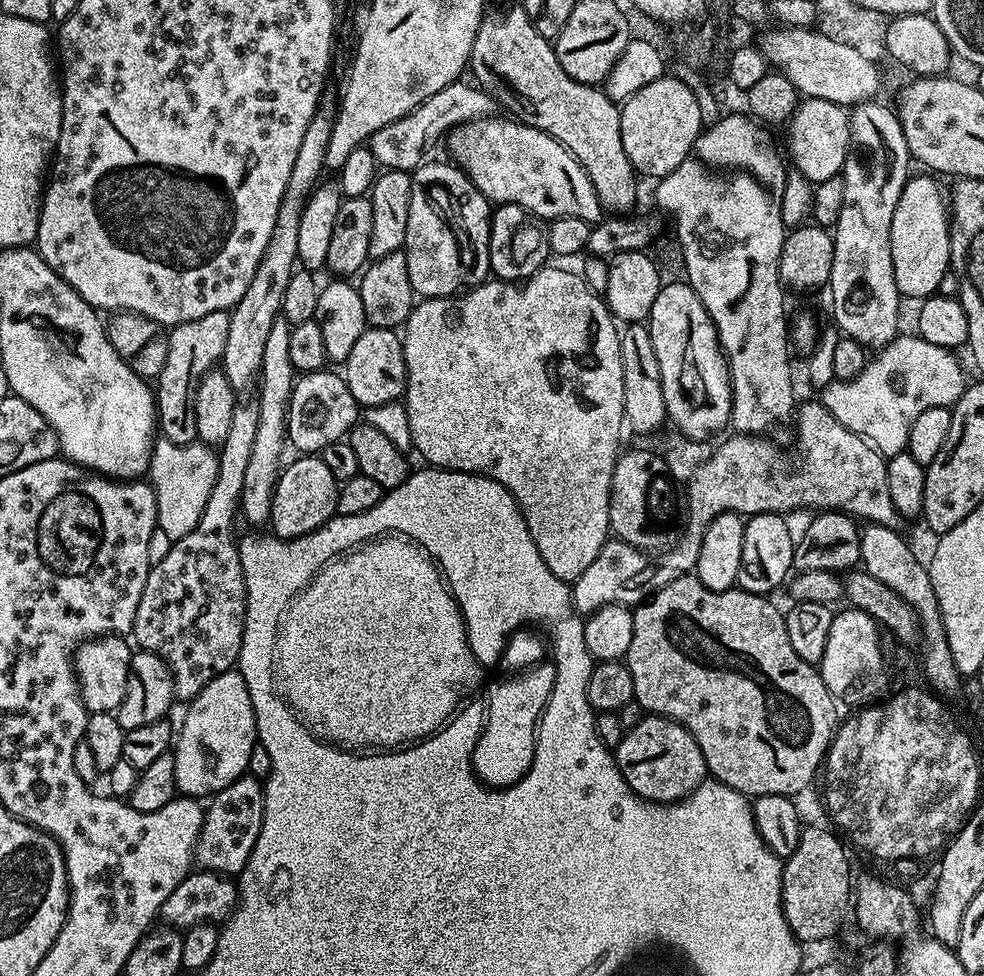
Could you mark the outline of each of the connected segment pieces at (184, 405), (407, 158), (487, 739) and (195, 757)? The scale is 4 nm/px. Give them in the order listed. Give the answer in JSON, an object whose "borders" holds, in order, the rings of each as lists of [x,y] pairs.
{"borders":[[[[215,312],[202,314],[202,318],[194,318],[190,322],[182,322],[168,332],[166,364],[154,381],[158,432],[161,437],[176,445],[190,445],[197,439],[192,401],[196,364],[219,365],[220,355],[226,350],[226,333],[229,330],[228,312]]],[[[459,80],[450,86],[432,94],[426,102],[422,102],[410,114],[402,119],[396,119],[388,126],[376,131],[369,140],[368,147],[375,156],[379,167],[383,169],[398,169],[399,172],[412,172],[424,160],[424,148],[429,136],[434,140],[443,137],[450,129],[466,121],[483,120],[495,113],[494,100],[481,87],[473,83],[466,84]]],[[[541,662],[531,669],[530,674],[512,674],[508,677],[509,680],[502,681],[488,696],[488,717],[484,720],[484,728],[479,729],[480,740],[472,752],[472,767],[476,770],[476,777],[490,788],[509,788],[512,784],[517,784],[530,770],[536,753],[540,715],[552,697],[556,669],[551,663]]],[[[238,670],[218,674],[206,686],[202,686],[199,694],[190,701],[184,712],[184,721],[178,724],[178,733],[172,750],[175,762],[175,784],[177,791],[188,798],[211,797],[238,777],[245,775],[249,766],[250,754],[258,743],[256,739],[256,719],[254,706],[250,702],[250,690],[246,690],[246,682]]]]}

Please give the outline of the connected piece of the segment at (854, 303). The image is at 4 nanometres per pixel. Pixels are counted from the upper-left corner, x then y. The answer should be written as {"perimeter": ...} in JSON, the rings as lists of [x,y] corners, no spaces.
{"perimeter":[[[873,98],[857,104],[848,118],[850,142],[842,169],[842,206],[834,225],[833,269],[826,285],[832,291],[832,316],[840,332],[868,350],[885,348],[901,331],[902,297],[894,282],[890,222],[894,222],[894,206],[910,175],[908,143],[899,115],[880,102]]]}

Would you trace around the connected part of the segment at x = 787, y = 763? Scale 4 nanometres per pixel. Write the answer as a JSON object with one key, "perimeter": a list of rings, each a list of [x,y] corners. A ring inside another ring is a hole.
{"perimeter":[[[695,574],[674,578],[674,582],[662,586],[644,603],[635,605],[632,613],[634,638],[630,638],[630,650],[626,657],[630,678],[634,678],[632,699],[641,704],[645,713],[665,716],[666,719],[681,724],[698,742],[698,750],[702,750],[702,758],[706,758],[708,776],[749,798],[770,794],[795,797],[796,792],[802,791],[815,776],[817,779],[828,755],[828,745],[832,743],[832,737],[835,736],[838,727],[838,719],[836,720],[838,701],[832,697],[830,690],[826,690],[826,682],[822,682],[817,665],[798,658],[798,653],[794,650],[794,646],[790,646],[790,637],[786,634],[785,613],[779,612],[770,601],[768,596],[747,592],[739,586],[730,587],[724,592],[715,592],[702,586],[702,582]]]}

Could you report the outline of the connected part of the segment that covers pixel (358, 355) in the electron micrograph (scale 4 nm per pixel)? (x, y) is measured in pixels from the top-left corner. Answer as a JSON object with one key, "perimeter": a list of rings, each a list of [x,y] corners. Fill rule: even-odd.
{"perimeter":[[[365,328],[362,338],[351,348],[350,358],[343,362],[342,375],[356,403],[365,409],[399,401],[408,389],[403,339],[390,328]]]}

